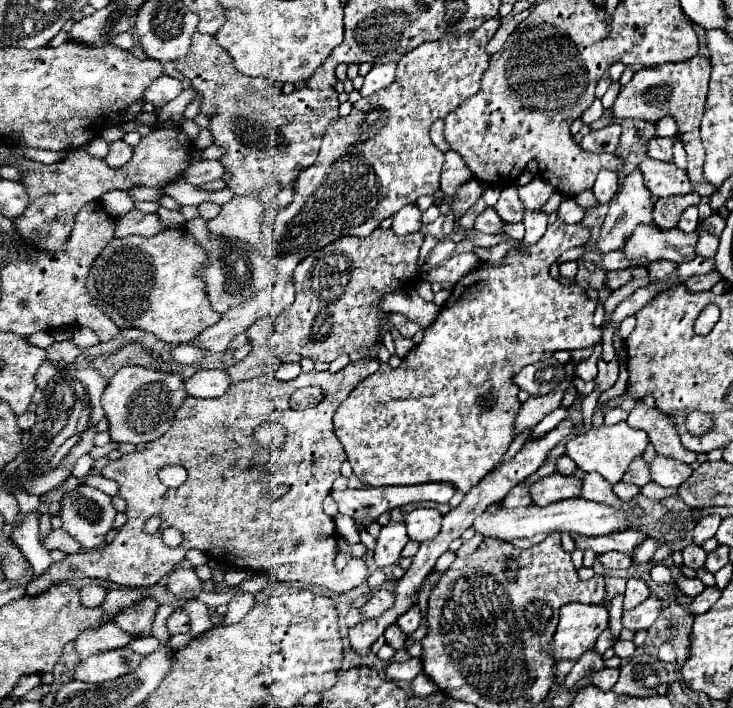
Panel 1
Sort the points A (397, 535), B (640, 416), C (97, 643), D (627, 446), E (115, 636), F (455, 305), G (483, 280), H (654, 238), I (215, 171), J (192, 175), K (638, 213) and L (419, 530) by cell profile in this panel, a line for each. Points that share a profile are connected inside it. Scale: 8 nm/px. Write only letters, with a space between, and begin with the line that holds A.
A
B
C E
D
F G
H
I J
K
L

